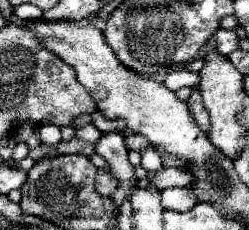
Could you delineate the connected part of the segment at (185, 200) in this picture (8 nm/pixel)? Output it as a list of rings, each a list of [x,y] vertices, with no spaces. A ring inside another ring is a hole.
[[[172,187],[172,189],[164,189],[162,191],[162,207],[170,209],[170,211],[190,211],[194,205],[198,203],[198,197],[192,189],[180,189],[180,187]]]

